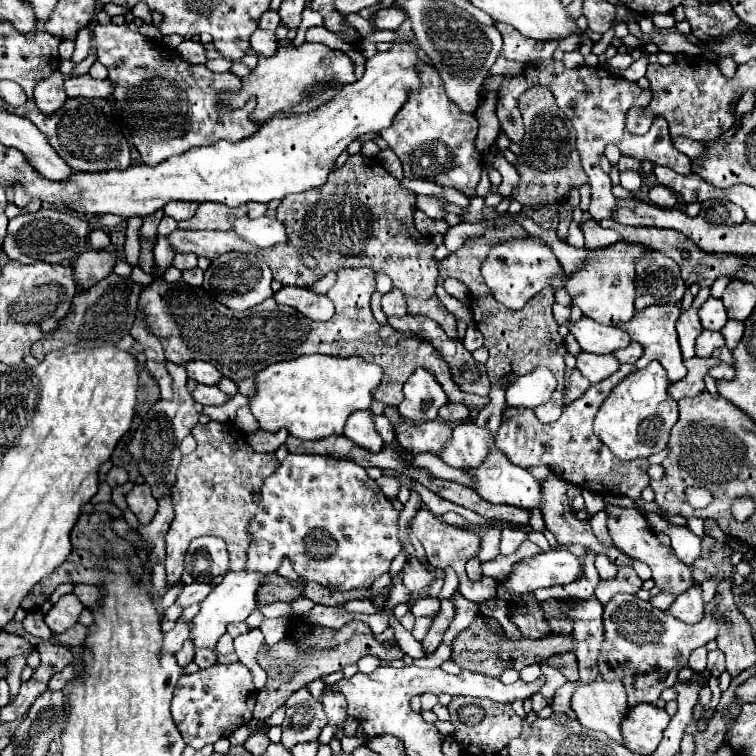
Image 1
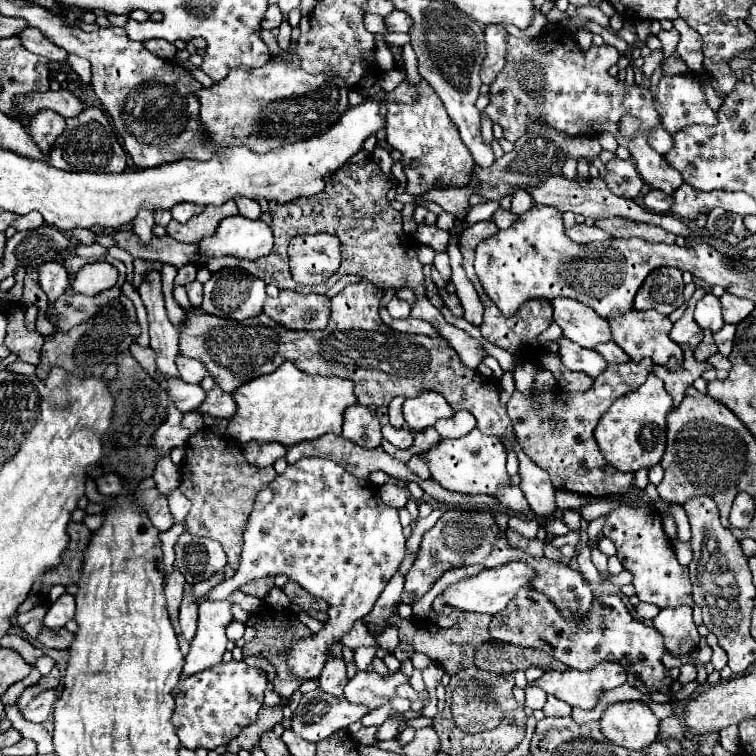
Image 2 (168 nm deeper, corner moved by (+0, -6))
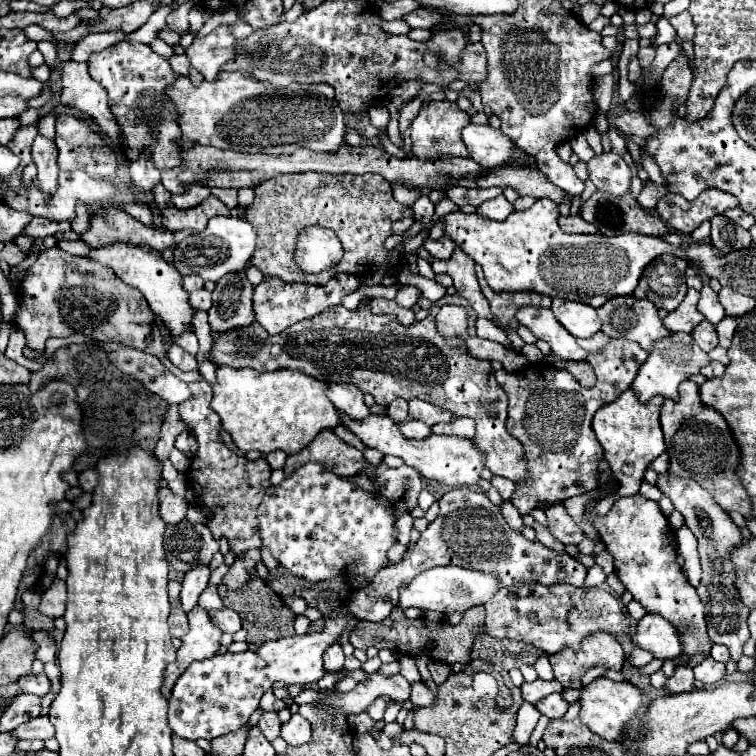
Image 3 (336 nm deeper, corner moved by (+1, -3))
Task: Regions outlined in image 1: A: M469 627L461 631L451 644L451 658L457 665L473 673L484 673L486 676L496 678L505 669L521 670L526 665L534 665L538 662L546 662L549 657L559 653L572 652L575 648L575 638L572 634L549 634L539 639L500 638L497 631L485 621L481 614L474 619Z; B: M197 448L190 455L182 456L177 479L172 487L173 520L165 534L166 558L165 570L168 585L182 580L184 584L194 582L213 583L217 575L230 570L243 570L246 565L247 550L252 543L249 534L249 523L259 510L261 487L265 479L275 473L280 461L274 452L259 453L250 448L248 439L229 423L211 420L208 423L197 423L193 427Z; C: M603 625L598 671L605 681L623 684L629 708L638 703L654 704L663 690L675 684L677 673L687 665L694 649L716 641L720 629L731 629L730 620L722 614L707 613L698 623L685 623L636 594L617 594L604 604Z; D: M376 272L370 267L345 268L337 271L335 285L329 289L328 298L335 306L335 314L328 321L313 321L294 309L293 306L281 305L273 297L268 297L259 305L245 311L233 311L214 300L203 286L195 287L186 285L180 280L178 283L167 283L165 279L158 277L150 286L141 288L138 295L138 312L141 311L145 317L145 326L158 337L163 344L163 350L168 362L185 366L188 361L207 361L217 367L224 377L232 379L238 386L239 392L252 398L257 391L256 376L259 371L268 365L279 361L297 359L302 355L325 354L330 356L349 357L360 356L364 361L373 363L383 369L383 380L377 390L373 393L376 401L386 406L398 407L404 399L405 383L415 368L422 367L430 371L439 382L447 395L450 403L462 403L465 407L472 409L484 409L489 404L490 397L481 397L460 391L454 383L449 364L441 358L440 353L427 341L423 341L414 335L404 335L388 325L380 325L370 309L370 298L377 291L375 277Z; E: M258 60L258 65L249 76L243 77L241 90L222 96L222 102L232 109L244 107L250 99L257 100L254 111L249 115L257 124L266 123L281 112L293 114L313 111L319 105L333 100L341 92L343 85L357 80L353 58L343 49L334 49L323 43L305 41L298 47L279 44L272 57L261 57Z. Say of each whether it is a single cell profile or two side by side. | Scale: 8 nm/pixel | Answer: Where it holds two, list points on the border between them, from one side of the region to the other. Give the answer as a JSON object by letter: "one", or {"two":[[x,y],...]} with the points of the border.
{"A":"one","B":{"two":[[230,569],[231,559],[224,541],[217,535],[201,535],[186,549],[180,579]]},"C":"one","D":"one","E":"one"}

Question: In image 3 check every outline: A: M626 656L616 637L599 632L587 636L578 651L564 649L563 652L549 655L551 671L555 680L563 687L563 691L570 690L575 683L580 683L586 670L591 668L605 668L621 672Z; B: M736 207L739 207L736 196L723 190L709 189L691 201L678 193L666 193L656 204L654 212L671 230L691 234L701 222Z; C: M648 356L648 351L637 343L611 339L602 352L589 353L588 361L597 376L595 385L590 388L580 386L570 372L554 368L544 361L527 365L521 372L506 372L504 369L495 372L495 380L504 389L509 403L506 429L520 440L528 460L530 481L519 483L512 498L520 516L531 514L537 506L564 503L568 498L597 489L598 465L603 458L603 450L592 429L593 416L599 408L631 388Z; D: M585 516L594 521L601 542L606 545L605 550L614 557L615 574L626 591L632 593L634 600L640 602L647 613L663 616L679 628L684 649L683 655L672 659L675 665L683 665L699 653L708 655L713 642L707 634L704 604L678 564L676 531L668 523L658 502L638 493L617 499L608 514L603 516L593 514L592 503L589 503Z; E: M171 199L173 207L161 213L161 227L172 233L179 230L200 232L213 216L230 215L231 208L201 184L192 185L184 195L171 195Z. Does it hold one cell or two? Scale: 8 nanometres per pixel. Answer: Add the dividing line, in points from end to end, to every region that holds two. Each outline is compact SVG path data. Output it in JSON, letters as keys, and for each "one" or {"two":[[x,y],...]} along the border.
{"A":"one","B":"one","C":"one","D":"one","E":{"two":[[210,195],[198,205],[188,209],[173,207]]}}

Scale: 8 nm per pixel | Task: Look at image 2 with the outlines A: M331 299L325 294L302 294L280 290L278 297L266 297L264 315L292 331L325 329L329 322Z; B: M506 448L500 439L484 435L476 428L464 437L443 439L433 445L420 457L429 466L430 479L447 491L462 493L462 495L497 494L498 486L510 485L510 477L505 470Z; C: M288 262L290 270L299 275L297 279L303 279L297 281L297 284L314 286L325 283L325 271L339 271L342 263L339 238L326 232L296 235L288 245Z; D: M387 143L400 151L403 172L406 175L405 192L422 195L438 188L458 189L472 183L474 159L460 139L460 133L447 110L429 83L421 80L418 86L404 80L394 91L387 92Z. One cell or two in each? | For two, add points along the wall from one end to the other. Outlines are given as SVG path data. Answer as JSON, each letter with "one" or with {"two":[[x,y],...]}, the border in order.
{"A":"one","B":"one","C":"one","D":"one"}

